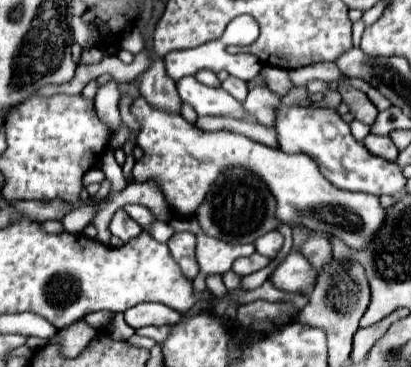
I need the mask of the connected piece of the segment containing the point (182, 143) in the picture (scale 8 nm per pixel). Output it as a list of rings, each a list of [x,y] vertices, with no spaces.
[[[142,97],[134,99],[132,113],[142,125],[138,145],[144,149],[144,157],[133,167],[133,179],[140,183],[154,179],[164,191],[168,205],[178,215],[194,215],[204,201],[206,191],[210,191],[210,183],[214,183],[226,167],[248,167],[268,183],[272,195],[278,199],[276,217],[284,223],[332,233],[352,249],[366,249],[386,221],[386,209],[380,205],[378,197],[334,187],[324,179],[318,165],[308,155],[288,155],[230,131],[202,133],[180,115],[168,115],[150,107]]]

